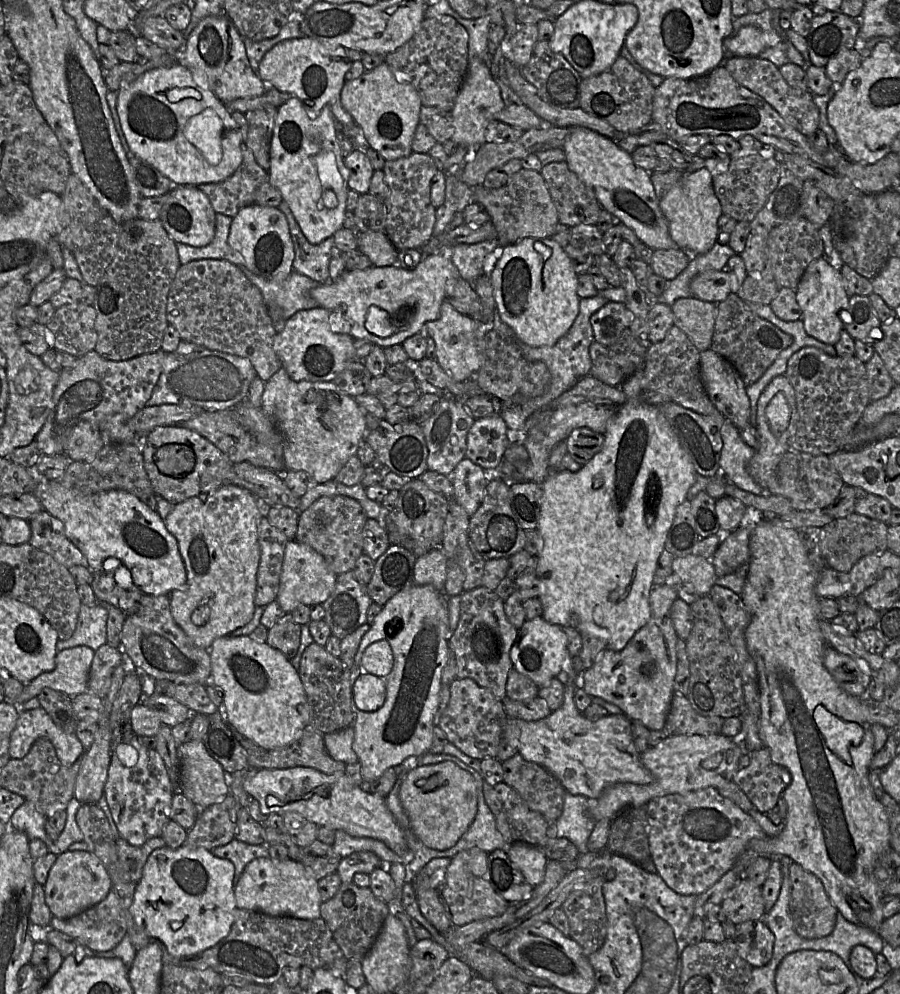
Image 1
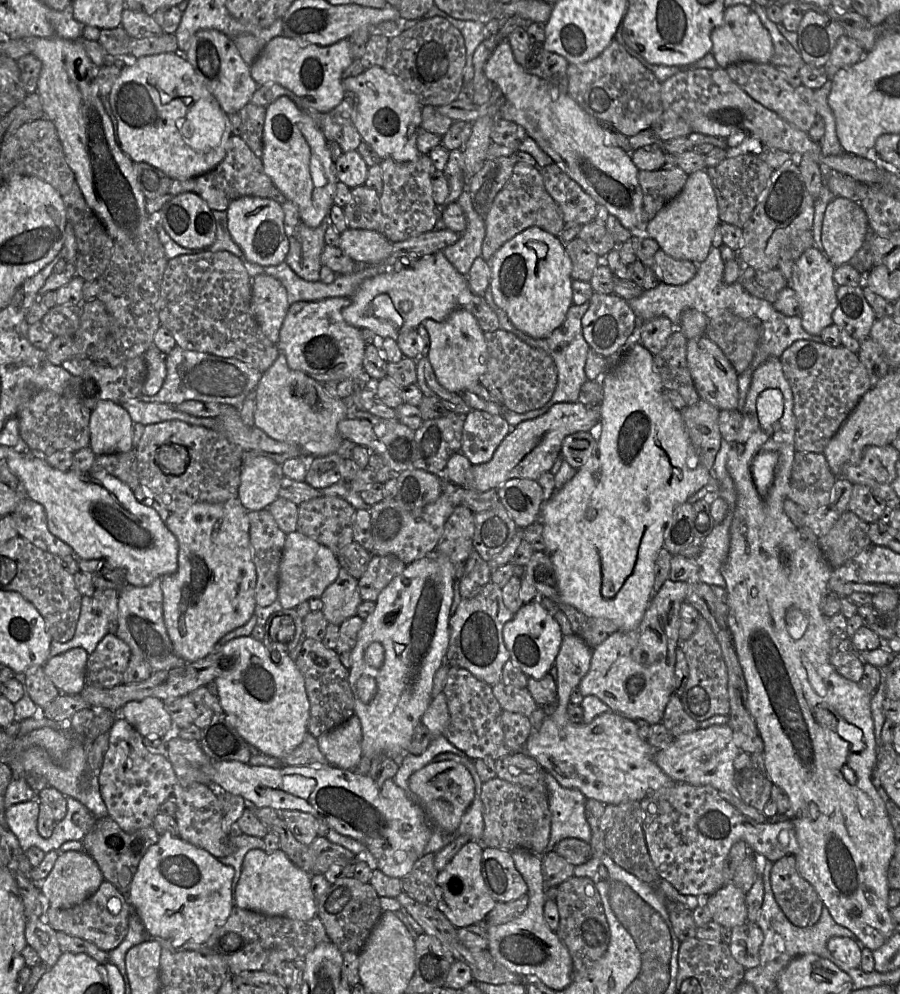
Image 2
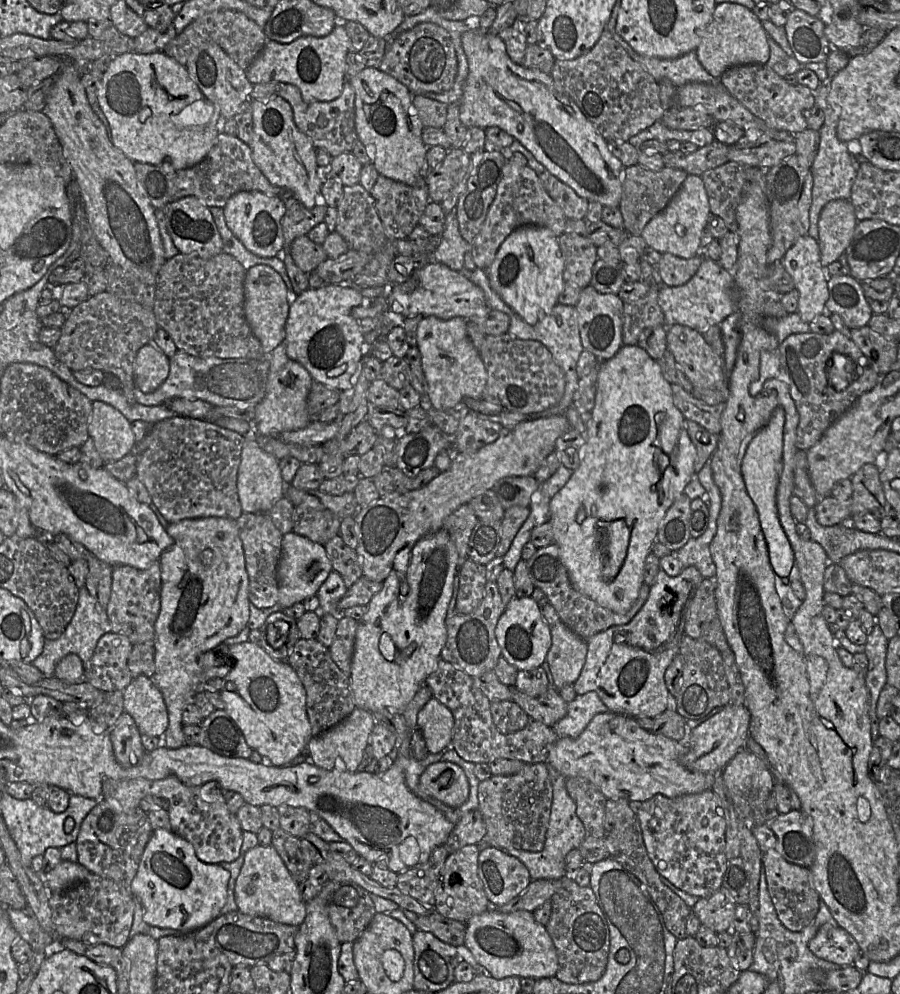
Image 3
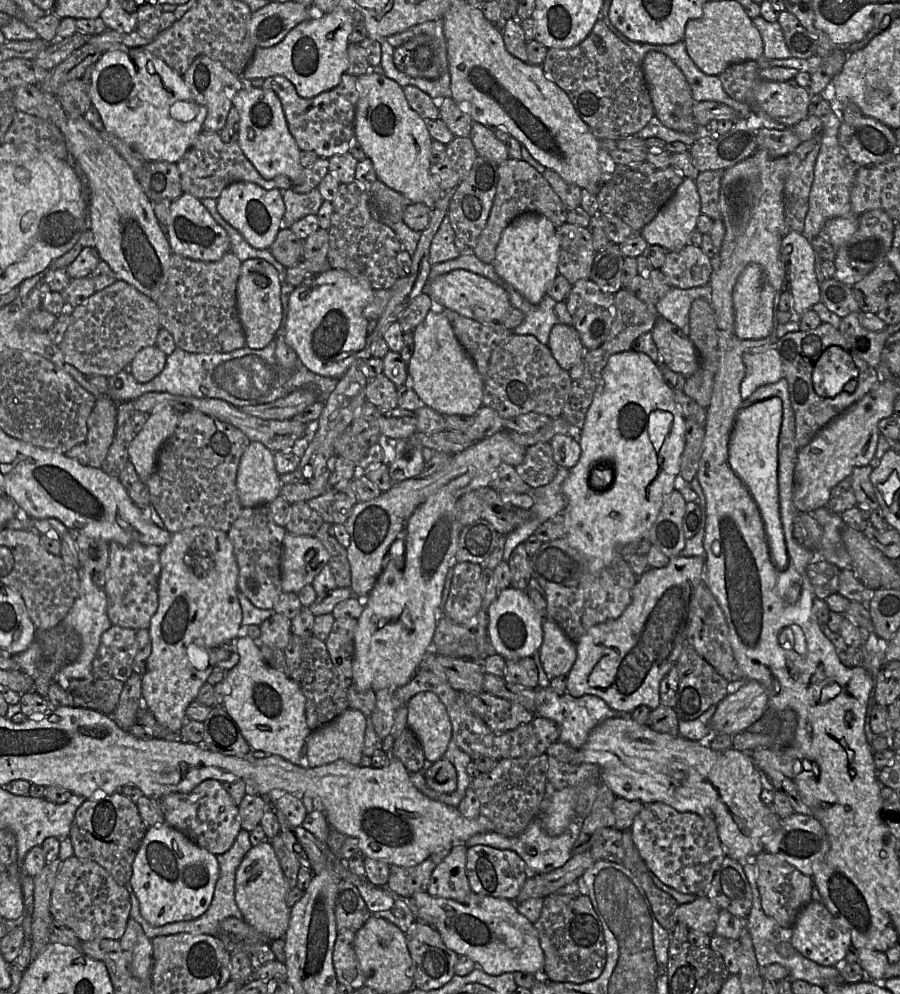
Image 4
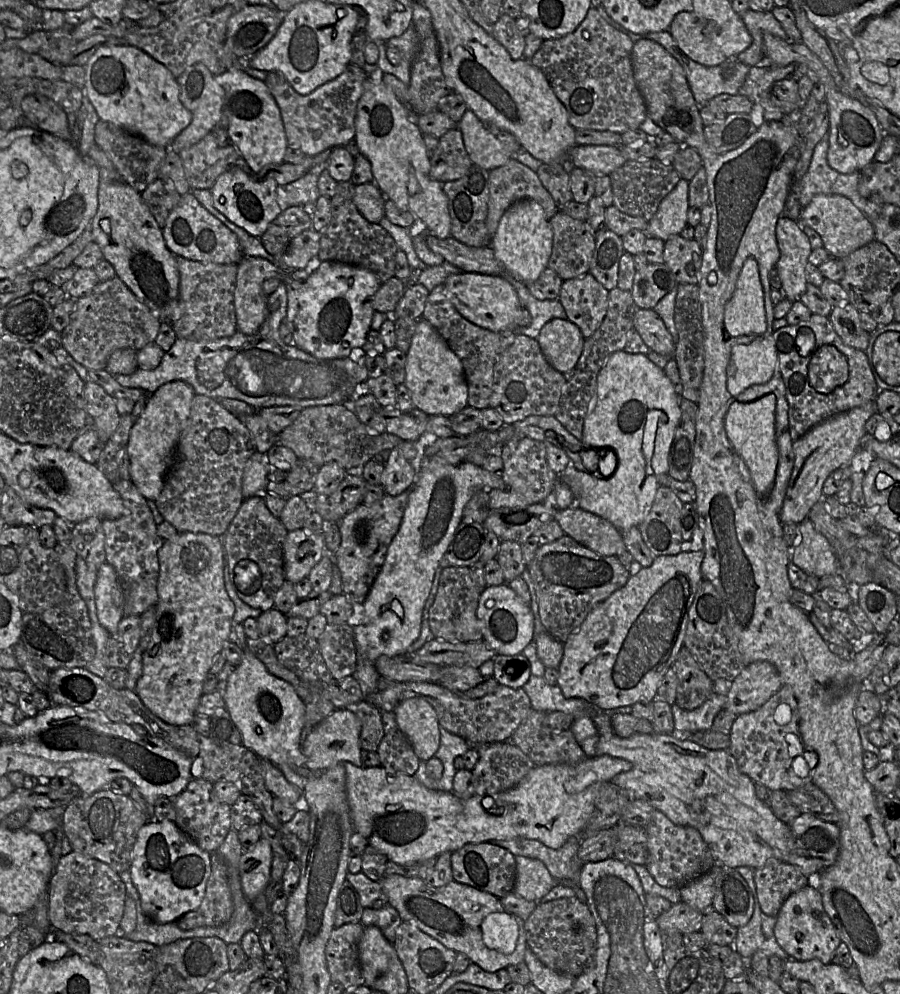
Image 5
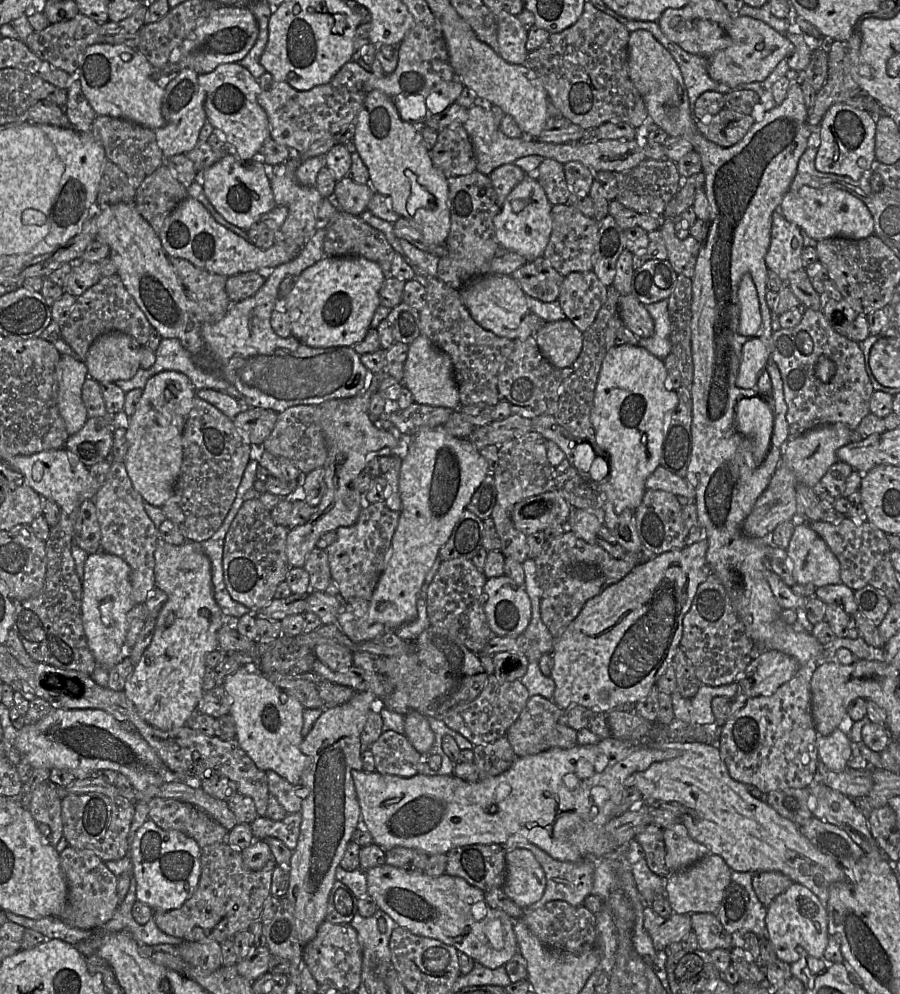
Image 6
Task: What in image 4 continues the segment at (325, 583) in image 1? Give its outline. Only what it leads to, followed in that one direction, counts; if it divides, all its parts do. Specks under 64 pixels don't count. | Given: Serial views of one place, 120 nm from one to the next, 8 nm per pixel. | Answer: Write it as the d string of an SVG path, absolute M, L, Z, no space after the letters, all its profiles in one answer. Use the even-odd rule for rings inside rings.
M286 532L280 564L282 591L298 594L328 563L329 554L315 536Z

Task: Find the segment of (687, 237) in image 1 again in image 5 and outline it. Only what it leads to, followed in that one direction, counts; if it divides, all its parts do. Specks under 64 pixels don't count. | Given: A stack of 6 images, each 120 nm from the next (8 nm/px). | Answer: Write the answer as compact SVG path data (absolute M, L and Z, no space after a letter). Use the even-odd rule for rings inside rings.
M680 179L674 189L661 201L655 215L648 221L646 235L666 241L670 236L680 234L687 224L689 181Z

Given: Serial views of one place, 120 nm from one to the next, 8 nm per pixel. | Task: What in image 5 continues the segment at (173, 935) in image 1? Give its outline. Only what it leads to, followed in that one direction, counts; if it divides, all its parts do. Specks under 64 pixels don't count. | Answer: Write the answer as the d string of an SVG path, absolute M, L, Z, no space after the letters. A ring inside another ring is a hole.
M149 820L139 830L132 850L129 872L138 891L142 911L153 922L159 924L176 922L184 914L196 910L205 895L210 871L210 853L202 850L188 835L179 829L174 821Z

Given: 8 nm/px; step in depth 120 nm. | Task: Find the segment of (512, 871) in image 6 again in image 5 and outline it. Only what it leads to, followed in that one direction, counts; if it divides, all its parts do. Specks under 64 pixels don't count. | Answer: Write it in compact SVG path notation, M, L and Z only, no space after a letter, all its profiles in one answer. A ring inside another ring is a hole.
M515 856L515 859L516 881L512 892L517 896L539 902L557 885L566 886L575 892L580 890L580 883L553 878L545 864L538 859L525 856Z

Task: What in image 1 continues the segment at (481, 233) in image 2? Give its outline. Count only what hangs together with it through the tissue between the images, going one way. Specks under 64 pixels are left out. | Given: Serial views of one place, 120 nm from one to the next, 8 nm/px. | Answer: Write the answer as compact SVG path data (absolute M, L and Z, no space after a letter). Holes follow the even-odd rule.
M497 238L476 244L455 245L453 247L452 262L459 276L473 284L479 276L484 274L484 261L496 248L499 248Z

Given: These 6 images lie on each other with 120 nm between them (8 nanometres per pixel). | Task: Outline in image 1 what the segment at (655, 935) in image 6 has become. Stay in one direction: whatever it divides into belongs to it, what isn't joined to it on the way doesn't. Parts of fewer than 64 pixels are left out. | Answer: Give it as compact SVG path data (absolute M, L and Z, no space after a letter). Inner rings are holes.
M741 878L721 902L726 919L738 925L747 920L759 920L765 913L761 886Z

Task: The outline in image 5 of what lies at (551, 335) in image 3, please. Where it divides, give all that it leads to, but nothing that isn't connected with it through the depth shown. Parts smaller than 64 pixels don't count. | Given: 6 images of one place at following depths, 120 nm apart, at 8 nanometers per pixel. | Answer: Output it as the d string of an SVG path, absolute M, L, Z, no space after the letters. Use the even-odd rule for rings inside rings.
M511 275L511 283L516 290L521 304L531 315L531 323L527 327L518 329L517 334L526 335L530 338L537 339L542 327L555 318L567 319L566 311L559 301L555 300L538 300L528 290L526 284Z

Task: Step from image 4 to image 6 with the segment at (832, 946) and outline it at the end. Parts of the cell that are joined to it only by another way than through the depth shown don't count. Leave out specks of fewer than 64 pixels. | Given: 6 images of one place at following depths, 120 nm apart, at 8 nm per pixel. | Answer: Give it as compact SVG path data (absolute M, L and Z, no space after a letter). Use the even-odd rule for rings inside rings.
M793 883L785 892L777 896L767 907L765 923L768 940L779 960L789 964L797 962L800 959L796 951L798 946L802 946L815 958L824 959L823 955L829 939L827 911L819 898L807 887Z

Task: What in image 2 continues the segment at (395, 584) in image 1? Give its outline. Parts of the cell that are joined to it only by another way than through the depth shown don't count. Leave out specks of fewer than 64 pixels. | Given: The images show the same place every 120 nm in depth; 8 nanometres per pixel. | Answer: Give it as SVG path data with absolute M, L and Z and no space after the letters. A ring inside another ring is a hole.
M372 555L367 570L358 580L362 601L376 602L380 592L401 574L406 564L394 555Z

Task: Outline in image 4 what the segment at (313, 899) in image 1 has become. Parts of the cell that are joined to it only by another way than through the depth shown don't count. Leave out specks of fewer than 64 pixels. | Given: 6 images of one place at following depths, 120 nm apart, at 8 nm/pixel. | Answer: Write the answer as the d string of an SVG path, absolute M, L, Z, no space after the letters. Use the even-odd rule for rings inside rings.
M269 840L252 846L236 871L235 902L243 920L261 935L274 940L284 938L289 927L291 908L286 903L287 879Z

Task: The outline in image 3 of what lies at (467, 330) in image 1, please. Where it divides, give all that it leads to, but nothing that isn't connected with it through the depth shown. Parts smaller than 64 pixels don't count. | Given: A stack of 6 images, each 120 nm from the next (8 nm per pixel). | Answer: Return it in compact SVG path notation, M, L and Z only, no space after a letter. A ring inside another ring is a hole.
M426 316L418 324L417 348L427 382L429 403L438 410L458 408L466 397L483 399L487 372L479 350L468 336L467 321L463 317L442 320Z

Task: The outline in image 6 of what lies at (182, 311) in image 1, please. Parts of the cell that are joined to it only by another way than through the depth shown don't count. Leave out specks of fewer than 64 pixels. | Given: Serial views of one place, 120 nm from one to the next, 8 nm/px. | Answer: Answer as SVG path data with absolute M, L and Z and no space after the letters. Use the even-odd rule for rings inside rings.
M169 256L169 261L177 271L187 296L194 302L194 312L202 323L220 321L231 306L225 285L227 277L211 273L191 262Z

